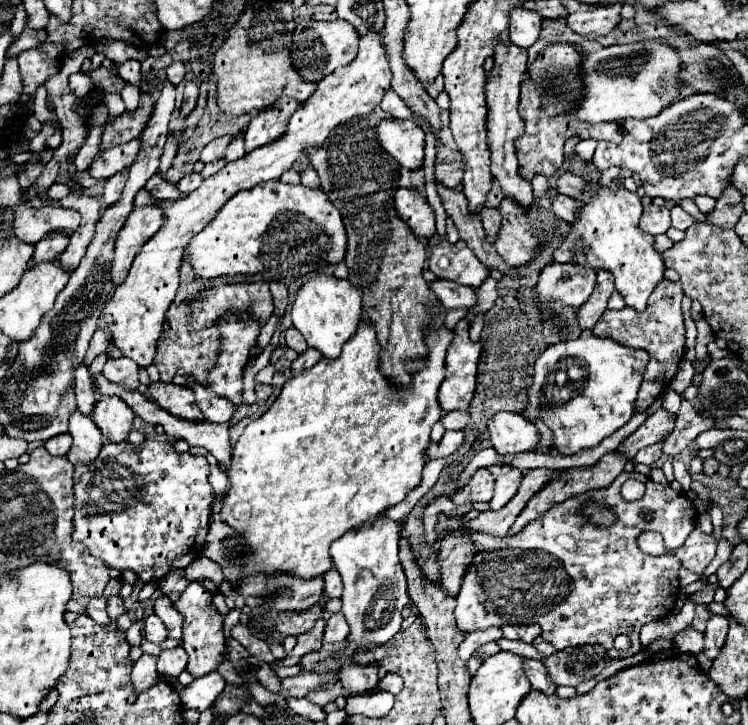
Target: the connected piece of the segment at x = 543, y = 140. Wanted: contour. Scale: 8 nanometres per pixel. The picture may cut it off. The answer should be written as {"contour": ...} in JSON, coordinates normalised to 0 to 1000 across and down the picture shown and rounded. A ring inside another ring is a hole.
{"contour":[[[743,59],[725,68],[717,79],[717,84],[709,90],[701,112],[698,112],[698,128],[695,128],[695,145],[693,156],[701,164],[701,186],[695,186],[690,197],[690,214],[695,225],[695,244],[703,250],[711,250],[717,241],[738,244],[749,236],[754,225],[754,197],[762,189],[773,192],[797,192],[797,194],[818,194],[829,197],[834,189],[834,175],[829,170],[783,170],[775,164],[765,164],[759,159],[762,139],[775,139],[781,131],[781,112],[775,101],[775,90],[781,84],[781,76],[759,59]],[[743,139],[754,142],[754,153],[741,161]]]}

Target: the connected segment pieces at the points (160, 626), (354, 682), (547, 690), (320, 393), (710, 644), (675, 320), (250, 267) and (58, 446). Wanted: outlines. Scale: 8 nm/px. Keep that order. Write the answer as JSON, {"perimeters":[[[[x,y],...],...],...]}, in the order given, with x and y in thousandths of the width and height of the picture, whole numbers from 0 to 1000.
{"perimeters":[[[[201,848],[193,854],[193,879],[209,890],[214,890],[217,884],[225,881],[225,870],[222,870],[219,859],[214,857],[214,851]]],[[[468,912],[465,917],[460,917],[457,928],[455,928],[455,942],[460,950],[465,950],[468,956],[479,959],[479,956],[492,956],[497,950],[503,950],[505,937],[503,937],[503,926],[505,920],[481,920],[473,912]]],[[[703,909],[701,912],[701,920],[703,920],[706,937],[711,942],[711,950],[717,950],[717,953],[722,953],[727,959],[743,956],[743,942],[733,934],[730,917],[725,917],[722,912],[714,912],[714,909]]],[[[484,443],[481,446],[481,454],[476,457],[476,465],[471,465],[460,481],[457,481],[457,490],[452,495],[430,495],[428,501],[422,501],[422,506],[412,509],[406,517],[393,517],[390,523],[382,526],[374,548],[364,556],[364,561],[350,572],[345,575],[342,581],[337,581],[326,597],[321,600],[313,622],[310,622],[310,639],[305,644],[305,661],[307,661],[307,677],[299,688],[299,697],[297,697],[297,705],[294,705],[294,716],[307,724],[324,743],[326,743],[326,752],[334,763],[332,771],[326,771],[326,785],[321,790],[321,799],[316,804],[316,810],[324,815],[324,818],[332,818],[332,821],[340,821],[340,823],[350,823],[350,826],[358,826],[364,823],[364,818],[356,812],[356,799],[364,796],[364,793],[374,793],[374,790],[382,790],[382,793],[393,793],[393,796],[401,796],[401,799],[420,799],[420,796],[428,796],[433,793],[441,782],[444,782],[444,771],[441,771],[441,763],[439,763],[439,754],[441,749],[447,746],[447,741],[473,730],[473,727],[481,727],[484,721],[489,719],[497,719],[503,716],[511,705],[521,702],[524,697],[535,694],[553,672],[561,669],[564,663],[564,650],[567,650],[567,641],[572,639],[572,630],[570,630],[570,619],[575,614],[575,589],[594,572],[594,567],[588,564],[586,559],[586,534],[594,523],[594,492],[596,492],[596,481],[599,481],[606,468],[606,457],[596,454],[592,448],[586,454],[570,454],[570,476],[572,476],[572,495],[567,501],[545,501],[545,506],[553,512],[551,520],[553,520],[553,528],[548,537],[537,537],[537,534],[529,534],[524,531],[521,526],[516,526],[505,509],[505,470],[503,470],[503,459],[497,454],[497,448],[492,443]]],[[[952,848],[944,862],[944,870],[941,870],[941,881],[944,881],[941,884],[941,903],[949,912],[955,912],[963,903],[971,876],[973,876],[973,854],[965,848]]],[[[888,385],[866,412],[866,423],[861,432],[850,432],[845,423],[834,423],[829,429],[807,429],[807,437],[794,448],[791,459],[797,465],[813,465],[821,468],[824,473],[845,481],[861,481],[869,490],[869,501],[861,512],[861,528],[856,534],[853,550],[850,550],[850,567],[864,567],[869,556],[882,545],[882,539],[890,534],[898,517],[904,517],[906,501],[914,490],[914,470],[917,470],[917,457],[914,457],[914,440],[909,429],[909,415],[912,415],[912,393],[898,390]]],[[[356,250],[332,261],[326,266],[316,266],[310,277],[294,288],[294,294],[257,327],[254,341],[249,343],[249,354],[254,357],[259,374],[273,385],[286,385],[297,379],[342,379],[348,377],[356,388],[372,388],[377,393],[388,393],[404,379],[430,374],[439,366],[449,366],[460,357],[463,349],[463,321],[455,291],[441,280],[439,269],[430,258],[409,258],[409,255],[385,255],[377,250]]],[[[80,597],[80,600],[75,600],[75,603],[70,603],[70,606],[64,606],[59,611],[59,617],[61,617],[61,622],[67,628],[88,628],[91,619],[94,619],[94,614],[96,614],[94,597]]]]}

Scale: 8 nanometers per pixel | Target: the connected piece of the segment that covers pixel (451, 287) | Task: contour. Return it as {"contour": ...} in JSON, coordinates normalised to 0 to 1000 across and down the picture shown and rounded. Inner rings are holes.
{"contour":[[[586,385],[586,388],[575,390],[575,399],[586,407],[586,412],[591,415],[591,421],[596,426],[610,426],[610,423],[628,426],[639,418],[636,401],[631,396],[618,396],[618,393],[610,393],[604,388]]]}

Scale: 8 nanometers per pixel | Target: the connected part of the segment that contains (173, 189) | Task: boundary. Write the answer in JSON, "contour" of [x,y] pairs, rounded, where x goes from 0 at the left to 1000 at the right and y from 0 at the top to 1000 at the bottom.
{"contour":[[[214,241],[203,244],[203,250],[198,250],[195,261],[209,272],[209,274],[241,274],[241,272],[249,272],[246,266],[238,263],[238,258],[233,252],[225,252],[219,250]]]}

